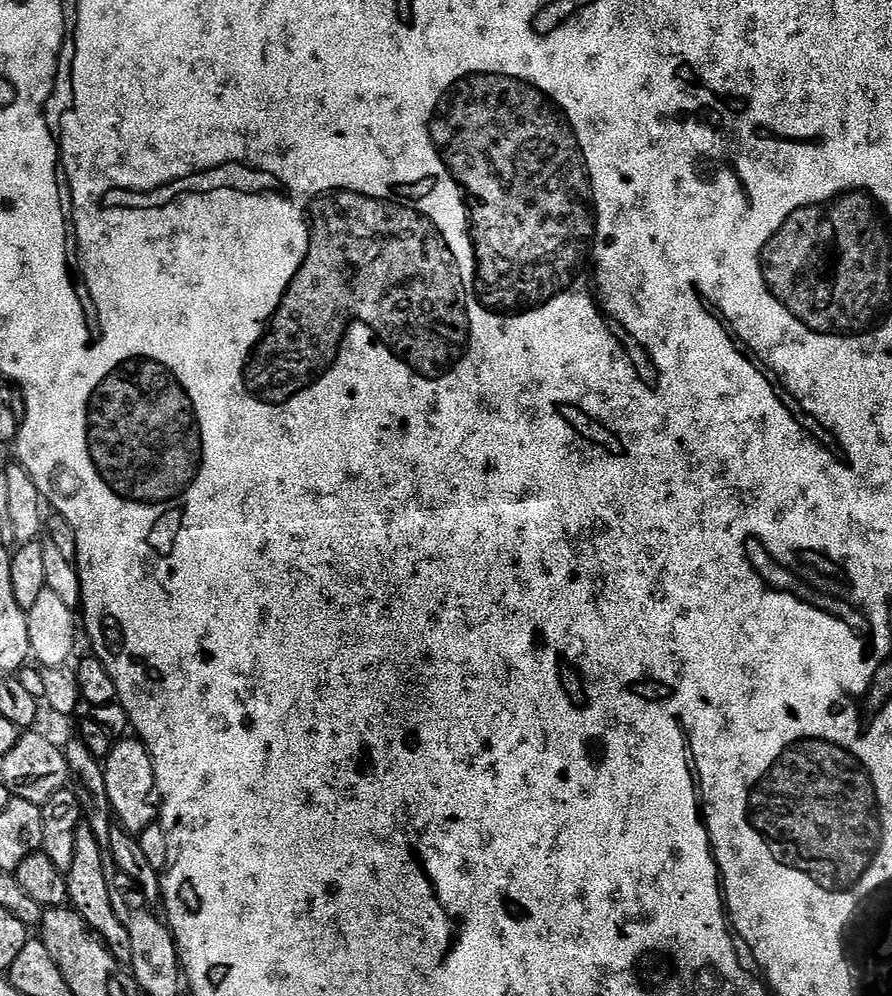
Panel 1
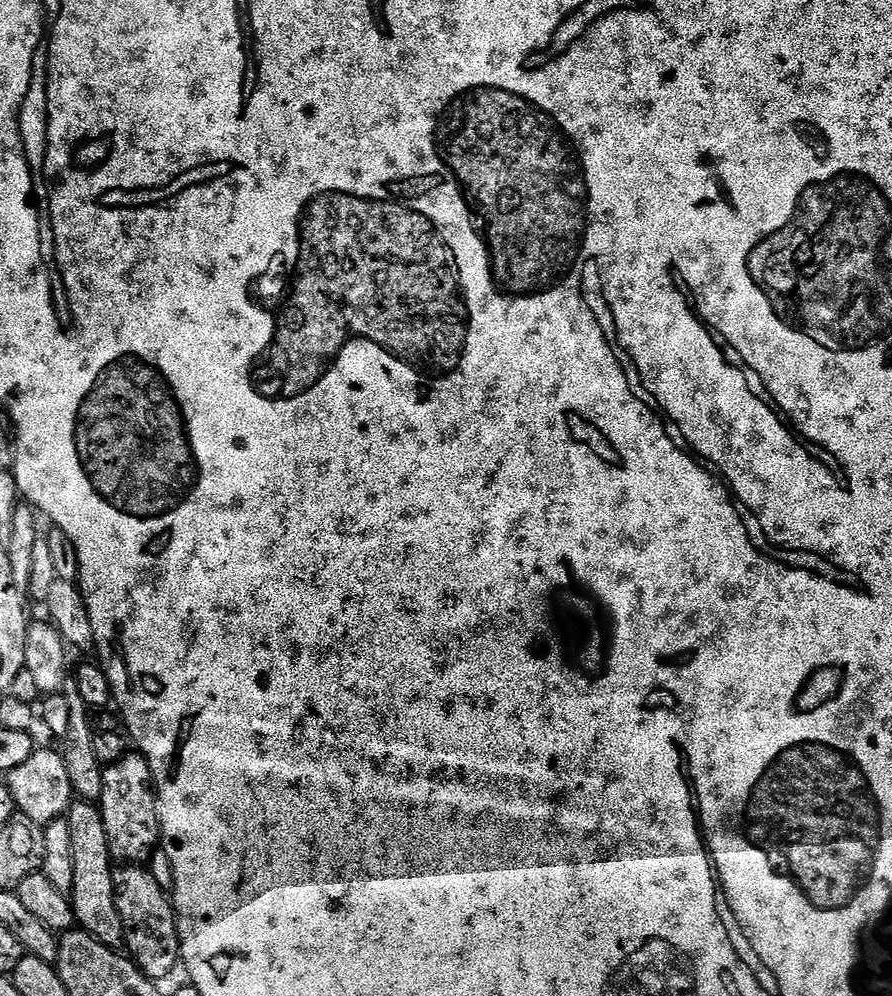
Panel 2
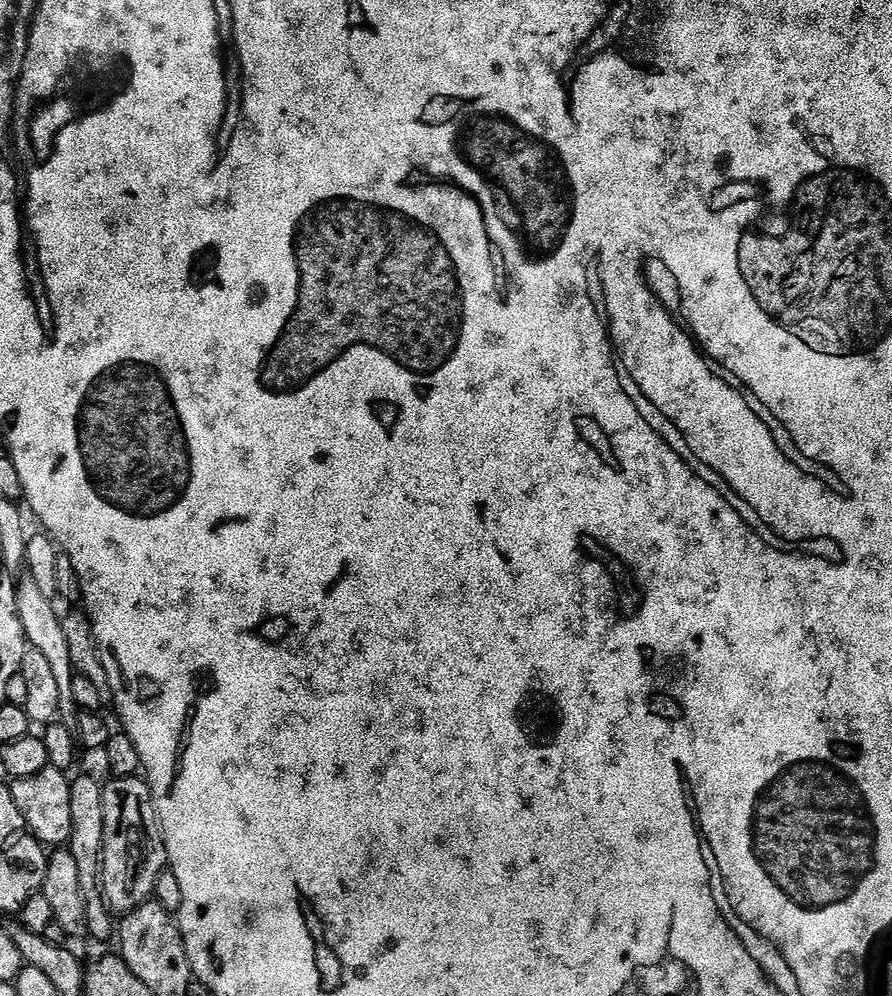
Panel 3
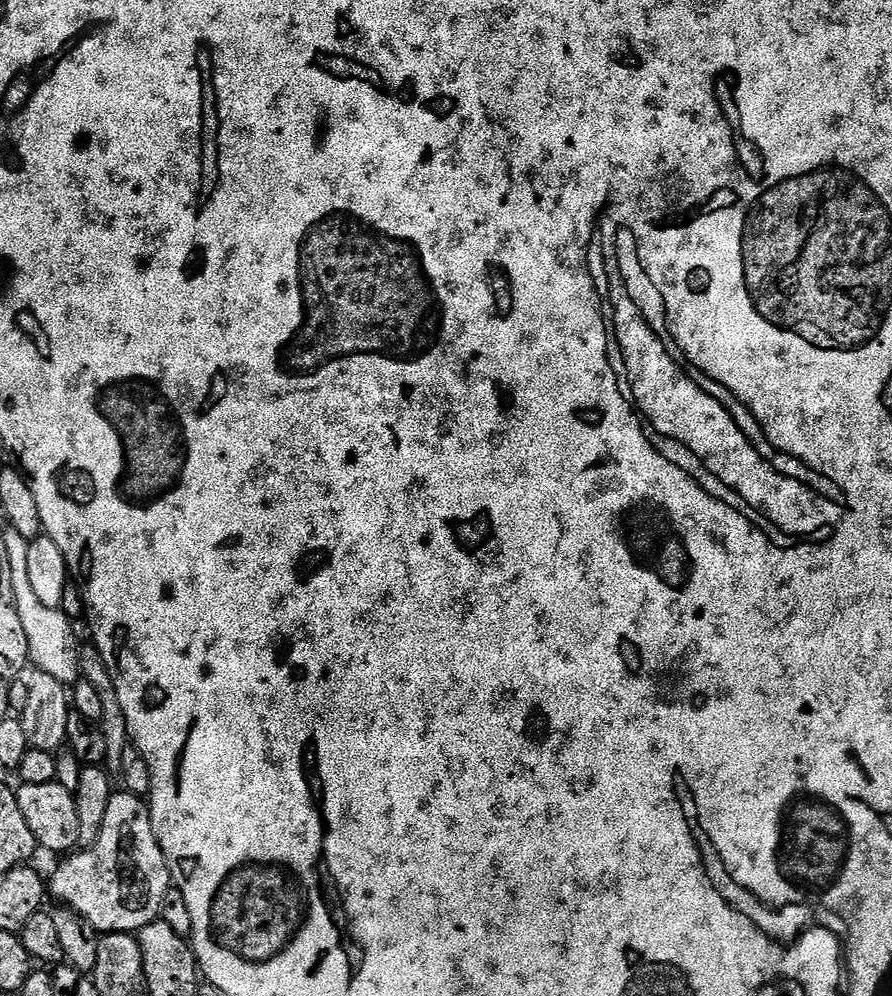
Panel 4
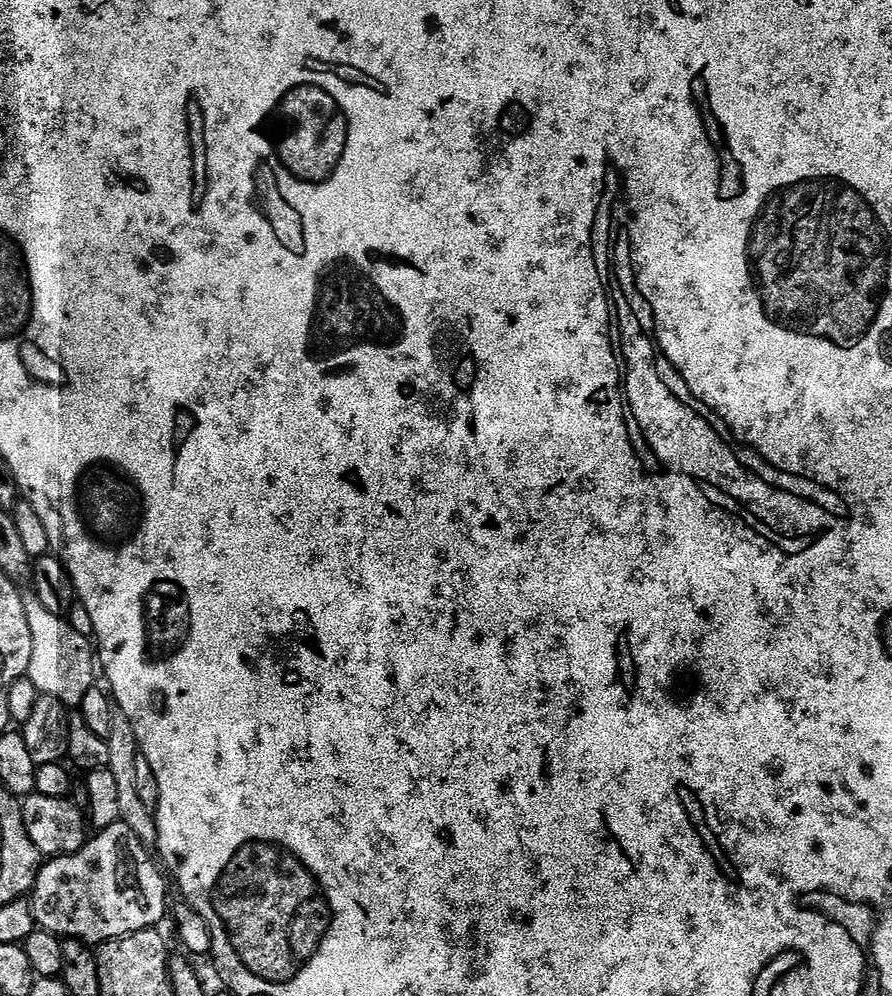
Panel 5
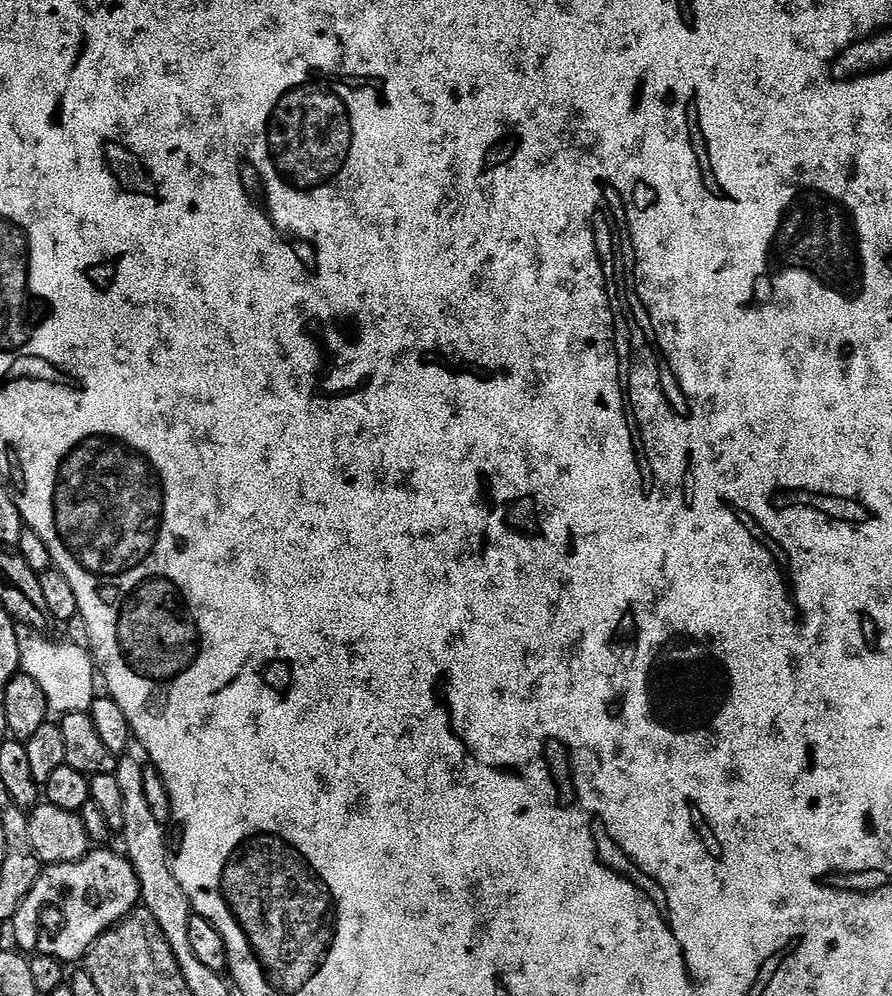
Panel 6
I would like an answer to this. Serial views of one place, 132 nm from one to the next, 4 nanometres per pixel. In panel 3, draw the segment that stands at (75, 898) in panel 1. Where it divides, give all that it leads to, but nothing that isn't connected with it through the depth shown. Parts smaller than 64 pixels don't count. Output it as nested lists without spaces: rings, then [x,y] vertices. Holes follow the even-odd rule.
[[[92,776],[75,777],[70,786],[70,822],[72,823],[72,839],[70,850],[74,854],[74,863],[78,866],[78,878],[82,878],[82,890],[87,894],[86,914],[88,915],[88,936],[96,940],[113,939],[113,913],[104,902],[98,888],[100,865],[104,854],[104,811],[102,810],[102,794],[104,793],[101,781]]]

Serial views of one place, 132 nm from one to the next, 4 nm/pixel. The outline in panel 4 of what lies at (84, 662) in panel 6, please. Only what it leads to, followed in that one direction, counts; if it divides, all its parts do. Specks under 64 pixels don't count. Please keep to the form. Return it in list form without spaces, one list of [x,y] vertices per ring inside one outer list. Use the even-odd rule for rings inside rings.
[[[5,527],[2,539],[6,542],[6,558],[10,561],[10,582],[14,586],[14,602],[18,610],[18,618],[22,622],[22,630],[28,639],[28,655],[35,671],[45,672],[58,682],[72,686],[81,679],[80,658],[81,645],[76,645],[76,632],[73,621],[69,620],[65,612],[50,606],[42,606],[42,601],[34,594],[29,577],[29,549],[26,538],[18,534],[18,530]]]

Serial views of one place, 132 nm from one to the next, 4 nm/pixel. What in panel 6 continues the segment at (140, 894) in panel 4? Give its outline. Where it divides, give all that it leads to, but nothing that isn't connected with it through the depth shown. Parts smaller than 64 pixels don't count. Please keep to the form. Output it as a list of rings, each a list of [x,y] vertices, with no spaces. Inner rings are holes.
[[[96,846],[73,864],[50,864],[41,871],[34,890],[22,902],[18,914],[10,922],[16,935],[15,947],[25,954],[52,956],[56,960],[83,961],[103,932],[109,932],[115,924],[131,916],[141,903],[138,874],[128,857],[119,851],[111,852],[108,846]]]

